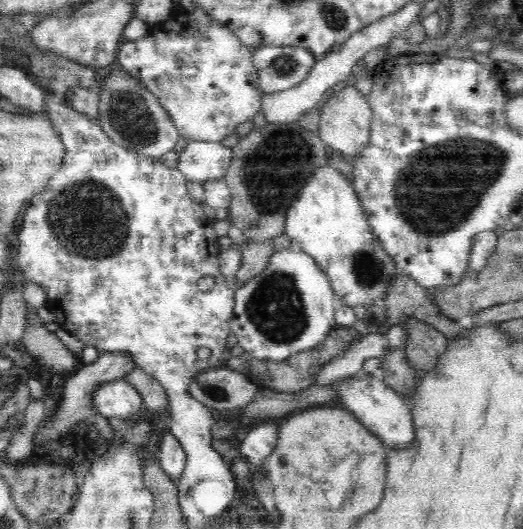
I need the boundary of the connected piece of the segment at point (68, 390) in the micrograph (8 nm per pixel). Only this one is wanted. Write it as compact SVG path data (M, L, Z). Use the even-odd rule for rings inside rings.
M100 352L97 359L94 362L82 364L74 372L67 376L61 386L63 390L61 401L59 402L59 409L54 416L50 416L50 419L42 420L42 423L36 429L34 434L33 442L42 443L48 440L56 440L62 435L67 435L80 421L89 420L92 425L97 428L100 435L103 436L104 440L112 442L113 429L108 422L107 418L96 414L93 411L92 406L92 393L102 384L110 381L123 379L135 367L132 357L128 353L122 352Z

